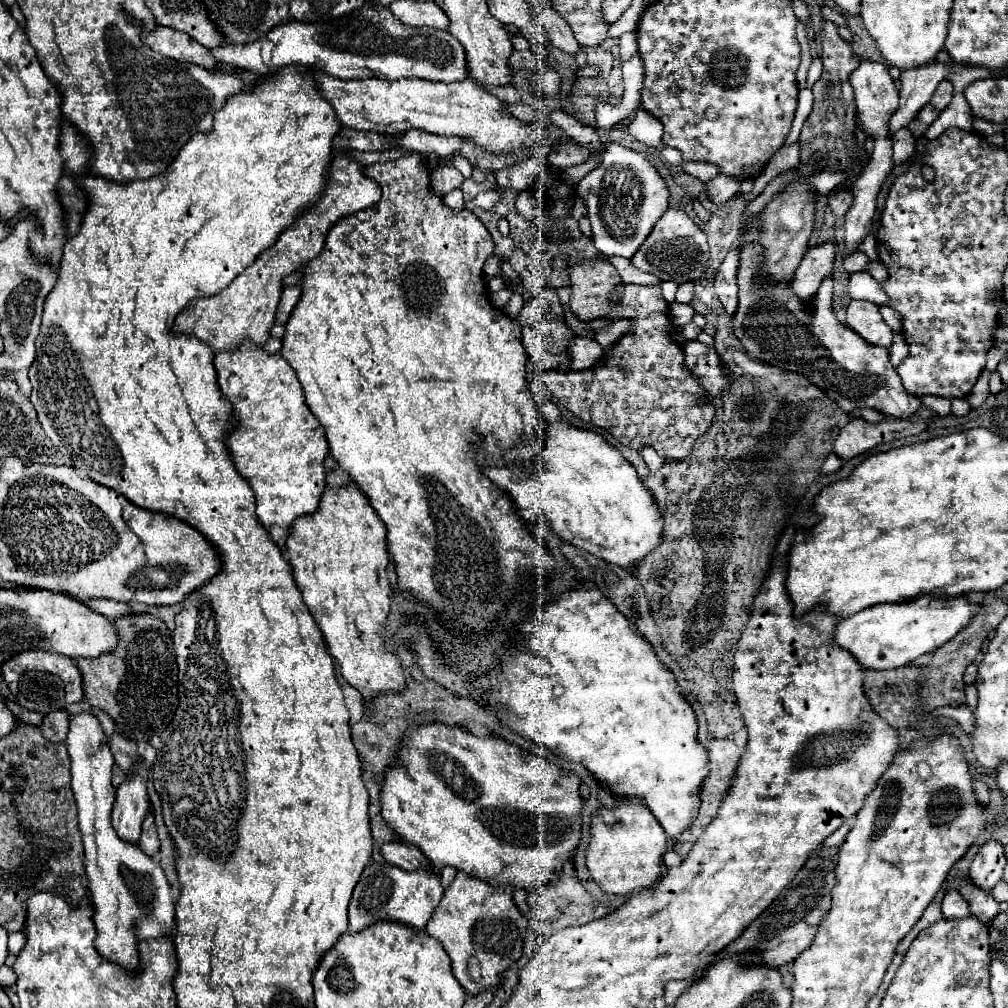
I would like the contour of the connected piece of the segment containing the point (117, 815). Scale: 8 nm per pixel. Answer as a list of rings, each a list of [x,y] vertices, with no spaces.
[[[140,758],[136,774],[126,778],[116,788],[112,826],[120,834],[120,838],[134,842],[134,844],[140,838],[140,826],[142,826],[142,820],[144,820],[148,806],[150,806],[146,778],[148,778],[148,768],[144,766],[144,760]]]

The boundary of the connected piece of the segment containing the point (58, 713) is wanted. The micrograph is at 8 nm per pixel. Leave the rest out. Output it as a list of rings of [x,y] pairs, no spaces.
[[[54,710],[50,712],[50,720],[44,720],[44,736],[52,742],[64,742],[68,736],[70,714],[66,710]]]

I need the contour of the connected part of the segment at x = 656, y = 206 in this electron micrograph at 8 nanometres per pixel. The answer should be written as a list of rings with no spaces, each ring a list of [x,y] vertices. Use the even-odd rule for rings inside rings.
[[[616,142],[606,144],[602,164],[578,182],[576,194],[588,210],[596,250],[604,256],[632,258],[632,252],[640,248],[652,224],[670,206],[670,190],[656,168],[642,154]]]

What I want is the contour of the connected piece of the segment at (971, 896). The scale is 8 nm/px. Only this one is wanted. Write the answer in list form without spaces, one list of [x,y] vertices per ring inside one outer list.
[[[968,880],[962,882],[960,892],[962,892],[962,896],[966,898],[966,902],[970,904],[972,914],[974,914],[978,920],[982,920],[984,924],[998,914],[998,902],[994,900],[994,896],[992,896],[992,894],[980,896],[980,892],[972,892],[972,888],[968,888]]]

